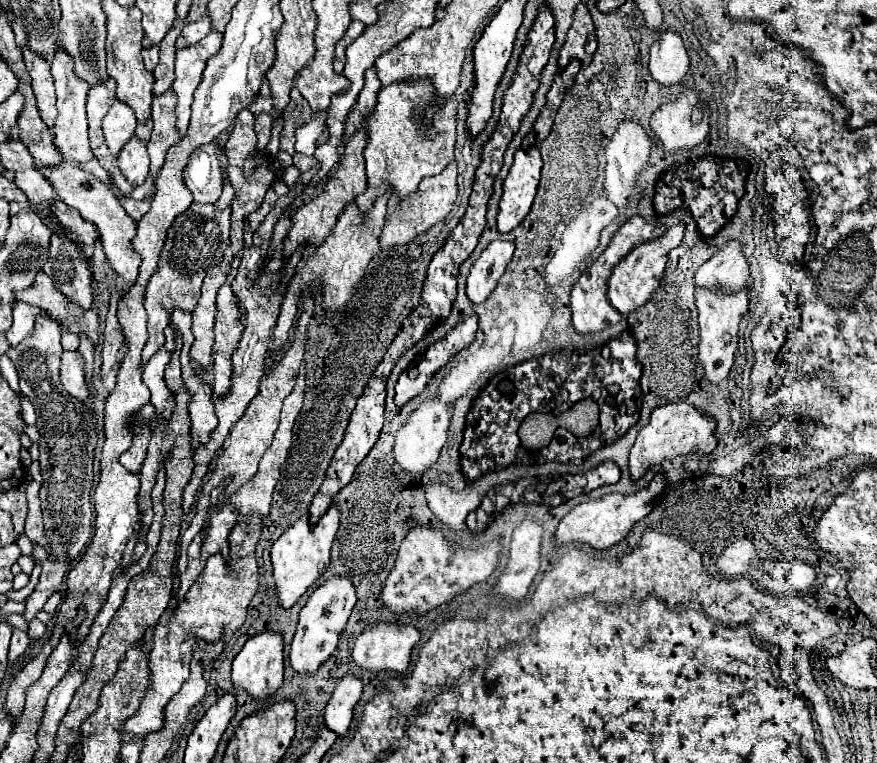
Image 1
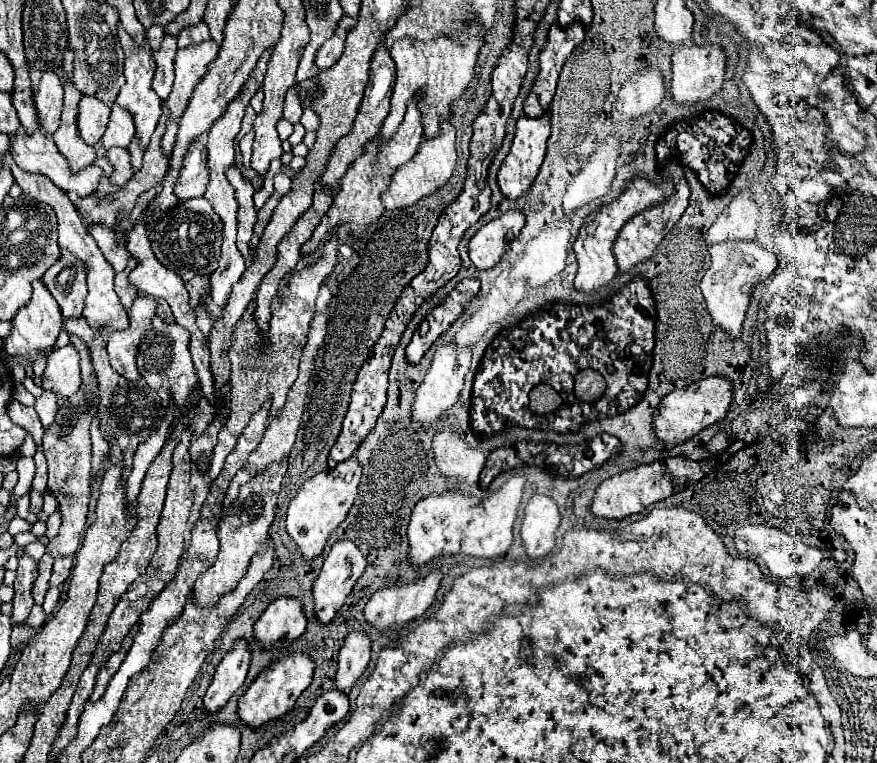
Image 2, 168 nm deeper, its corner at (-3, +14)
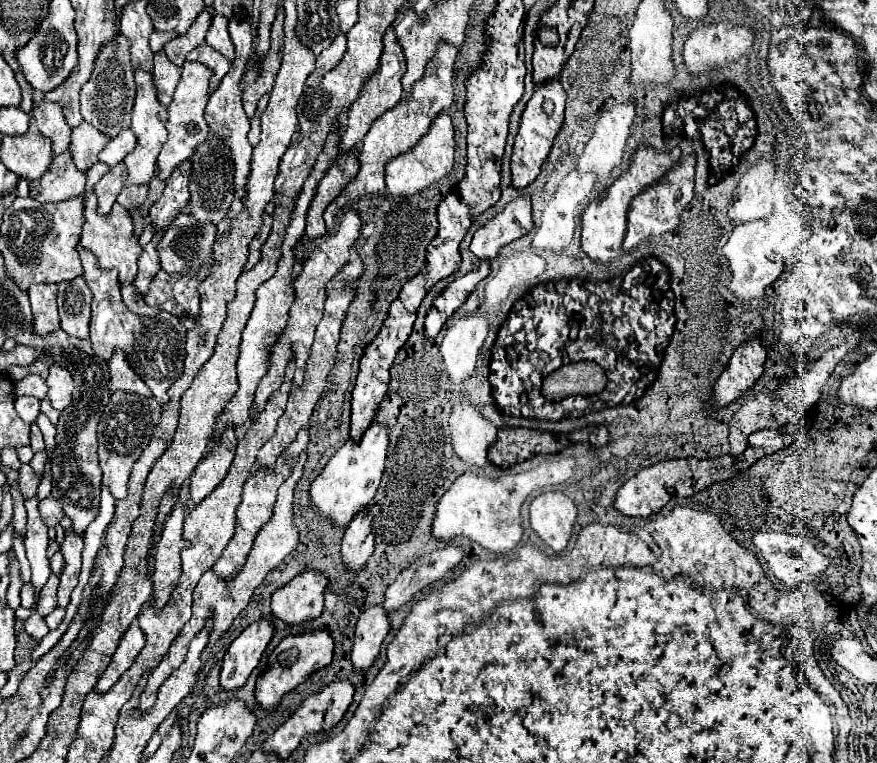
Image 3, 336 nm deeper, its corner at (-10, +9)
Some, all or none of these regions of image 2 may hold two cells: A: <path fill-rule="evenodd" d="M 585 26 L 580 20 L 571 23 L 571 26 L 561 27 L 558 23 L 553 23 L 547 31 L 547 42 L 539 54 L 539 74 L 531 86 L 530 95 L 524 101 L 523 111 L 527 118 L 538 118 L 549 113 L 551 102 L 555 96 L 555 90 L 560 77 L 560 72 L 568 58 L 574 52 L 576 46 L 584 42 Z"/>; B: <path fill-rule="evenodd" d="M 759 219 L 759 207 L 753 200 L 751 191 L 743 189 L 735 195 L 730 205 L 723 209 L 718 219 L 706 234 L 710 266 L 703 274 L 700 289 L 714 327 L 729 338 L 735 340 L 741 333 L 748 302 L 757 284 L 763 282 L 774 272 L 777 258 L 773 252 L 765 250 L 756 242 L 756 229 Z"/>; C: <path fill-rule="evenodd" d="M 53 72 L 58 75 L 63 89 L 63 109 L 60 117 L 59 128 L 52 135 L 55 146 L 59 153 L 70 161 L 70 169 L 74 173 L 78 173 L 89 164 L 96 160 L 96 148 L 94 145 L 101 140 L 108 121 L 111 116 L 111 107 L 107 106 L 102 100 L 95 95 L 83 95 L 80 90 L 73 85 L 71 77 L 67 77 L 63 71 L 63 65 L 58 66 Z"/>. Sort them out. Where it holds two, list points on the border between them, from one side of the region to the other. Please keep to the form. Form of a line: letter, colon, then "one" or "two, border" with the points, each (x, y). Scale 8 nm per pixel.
A: one
B: two, border (750, 242), (731, 240), (709, 245)
C: two, border (83, 95), (78, 102), (77, 127), (79, 135), (93, 145)

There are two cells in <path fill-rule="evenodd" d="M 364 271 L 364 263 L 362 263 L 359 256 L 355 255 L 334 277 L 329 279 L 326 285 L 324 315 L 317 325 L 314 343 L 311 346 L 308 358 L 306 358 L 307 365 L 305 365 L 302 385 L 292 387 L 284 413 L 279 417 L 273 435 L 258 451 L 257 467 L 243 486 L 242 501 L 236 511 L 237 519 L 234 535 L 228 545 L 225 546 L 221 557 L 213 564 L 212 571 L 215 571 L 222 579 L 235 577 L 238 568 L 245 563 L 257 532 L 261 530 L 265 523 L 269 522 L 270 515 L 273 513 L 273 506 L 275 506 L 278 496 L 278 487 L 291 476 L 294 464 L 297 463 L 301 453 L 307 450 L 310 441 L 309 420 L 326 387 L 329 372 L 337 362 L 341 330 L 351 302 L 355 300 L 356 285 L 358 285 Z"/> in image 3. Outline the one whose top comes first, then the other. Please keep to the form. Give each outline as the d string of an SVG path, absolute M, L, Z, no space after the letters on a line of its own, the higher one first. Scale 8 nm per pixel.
M355 255L343 266L342 269L329 279L326 285L326 300L324 306L324 315L320 323L317 325L313 346L311 346L310 354L306 358L304 379L302 385L293 386L289 392L289 398L277 422L277 427L272 436L258 451L256 465L261 467L271 467L275 460L293 443L297 433L308 426L311 415L313 414L315 405L327 384L327 378L332 367L337 362L338 345L340 341L341 330L343 329L346 315L348 315L351 302L356 297L356 285L363 276L365 269L364 263L359 256Z
M306 426L297 433L296 439L279 455L274 465L271 467L255 467L252 475L245 481L242 491L242 501L236 511L237 519L234 535L228 545L225 546L221 557L217 559L217 562L212 567L212 571L215 571L222 579L235 577L238 568L242 567L243 563L245 563L252 549L257 532L261 530L261 527L265 523L269 522L270 515L273 513L273 506L275 506L278 496L278 487L291 476L294 464L297 463L301 453L307 450L309 441L310 435L308 426Z

